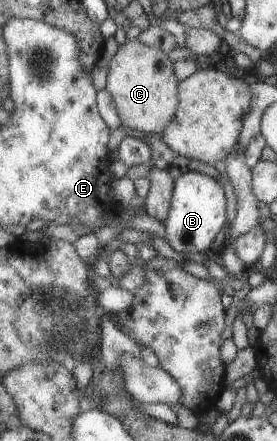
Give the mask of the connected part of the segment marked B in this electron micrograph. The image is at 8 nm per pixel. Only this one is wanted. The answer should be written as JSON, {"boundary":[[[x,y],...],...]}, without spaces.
{"boundary":[[[187,171],[175,179],[172,207],[164,221],[169,245],[178,253],[205,253],[226,225],[226,191],[218,179]]]}

